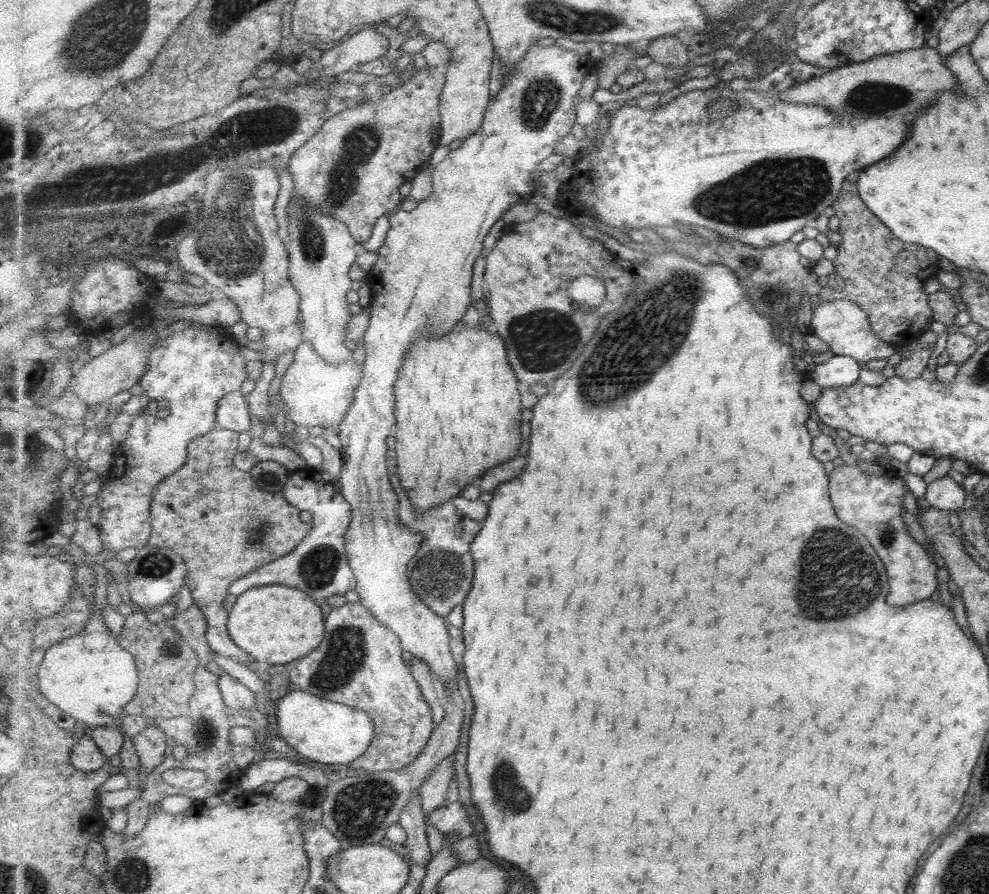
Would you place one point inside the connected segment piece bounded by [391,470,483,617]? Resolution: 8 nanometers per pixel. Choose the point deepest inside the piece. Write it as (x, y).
(442, 572)

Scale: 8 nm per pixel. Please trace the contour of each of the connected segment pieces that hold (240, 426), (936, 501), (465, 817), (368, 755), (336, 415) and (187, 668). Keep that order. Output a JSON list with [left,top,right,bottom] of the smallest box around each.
[[217,391,252,432],[924,474,968,511],[429,799,475,838],[291,601,437,772],[279,342,364,434],[116,608,200,720]]

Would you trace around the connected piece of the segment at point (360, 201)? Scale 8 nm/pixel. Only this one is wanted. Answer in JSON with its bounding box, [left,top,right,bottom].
[288,66,447,244]

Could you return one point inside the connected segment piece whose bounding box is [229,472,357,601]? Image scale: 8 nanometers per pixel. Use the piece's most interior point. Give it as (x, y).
(320, 566)

